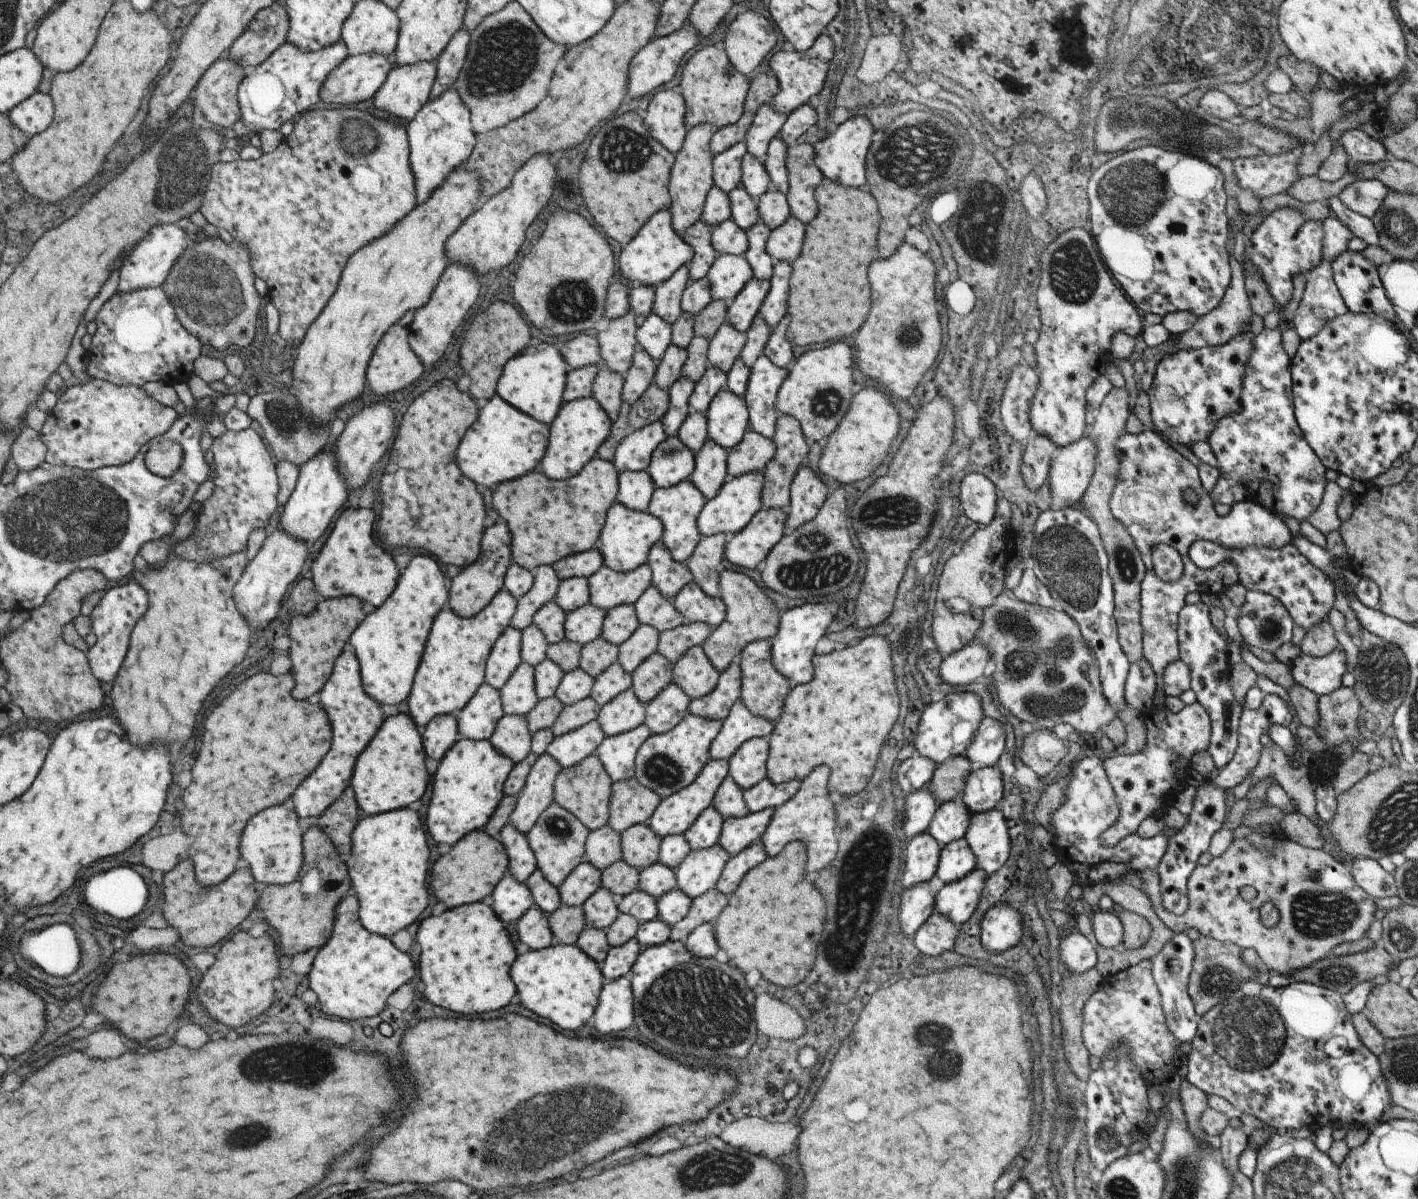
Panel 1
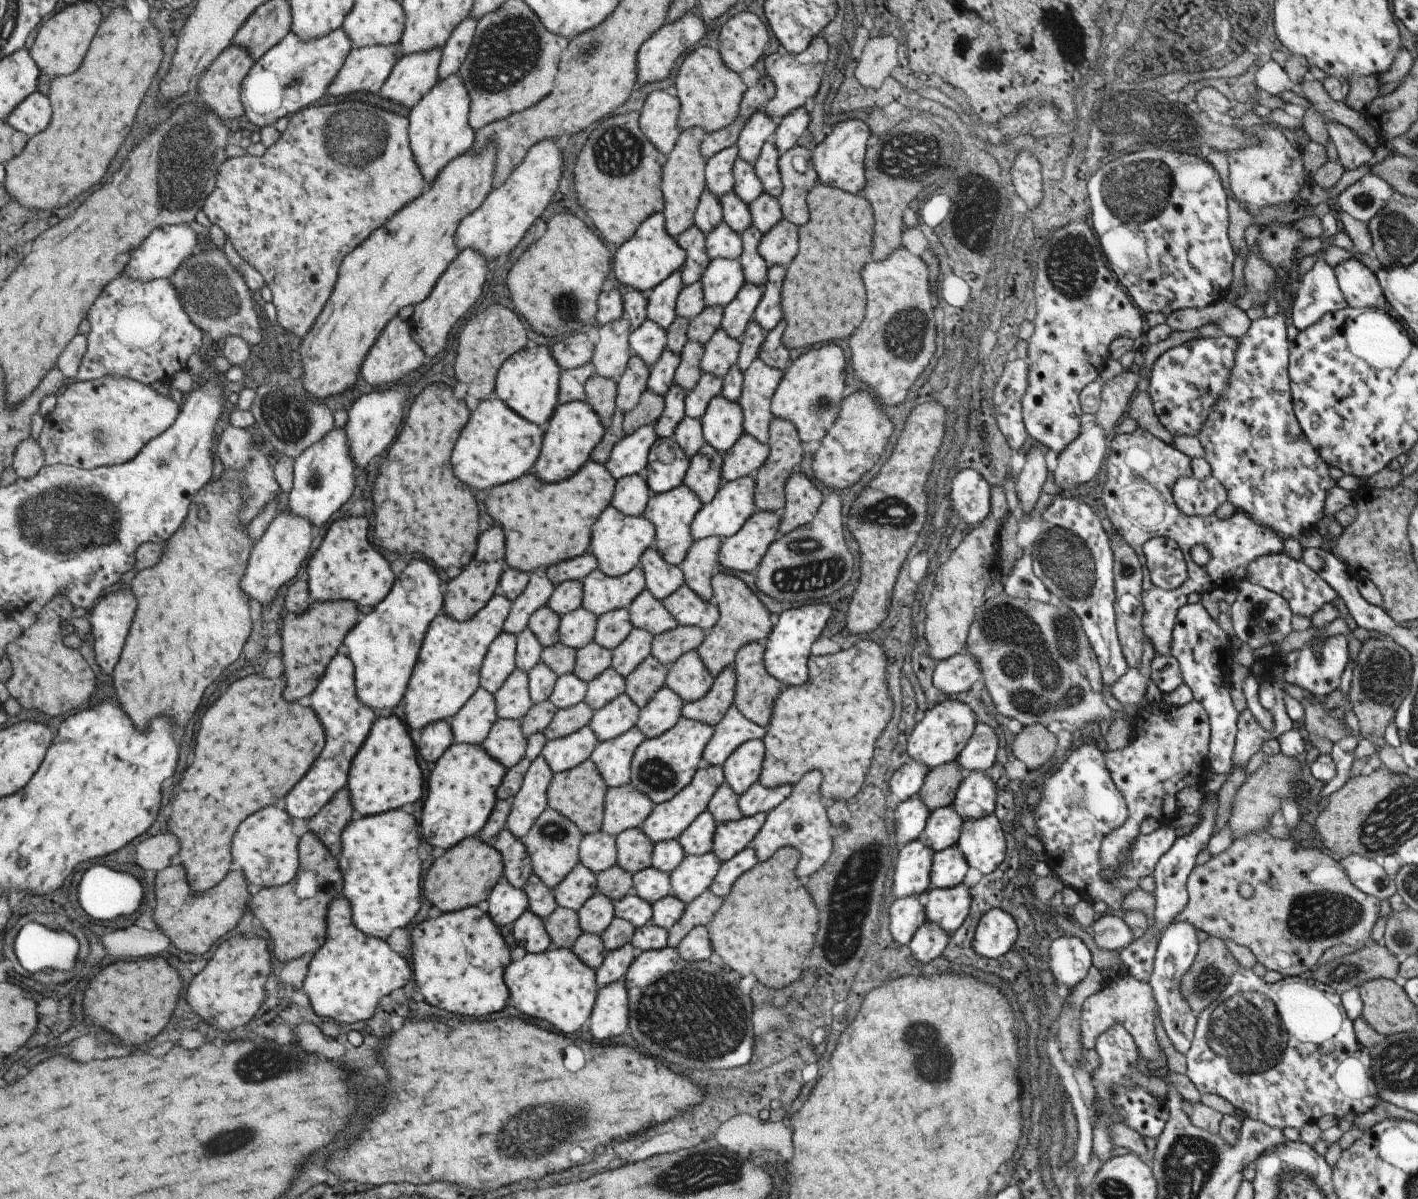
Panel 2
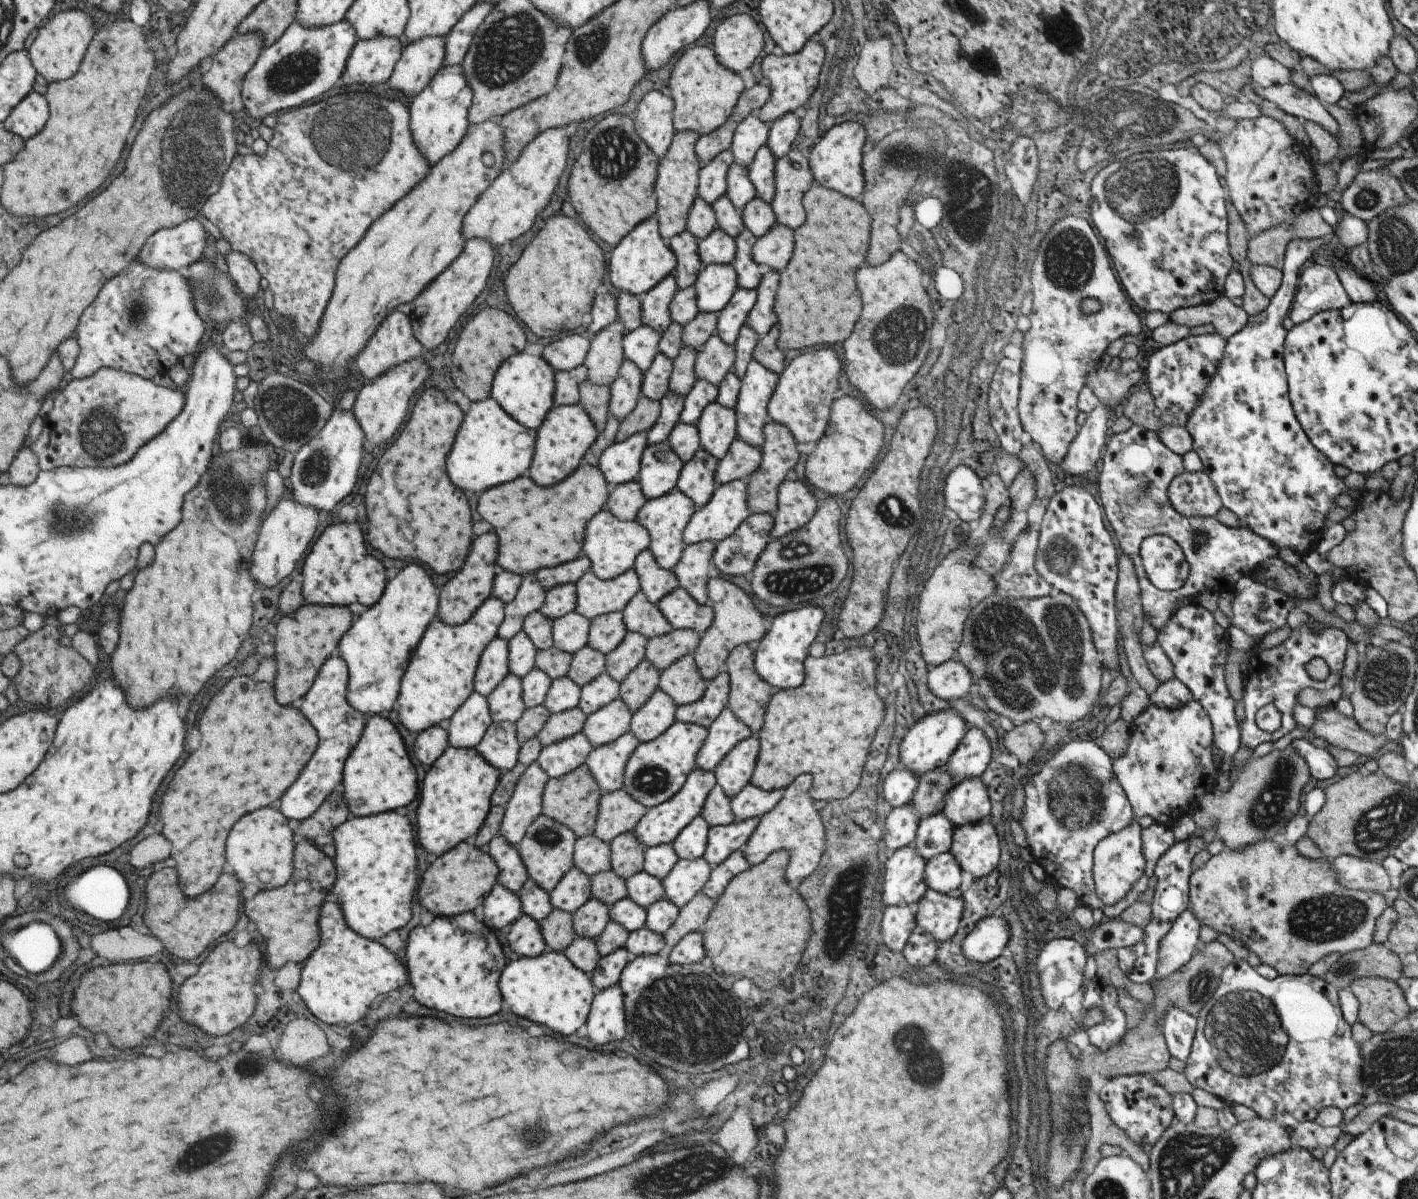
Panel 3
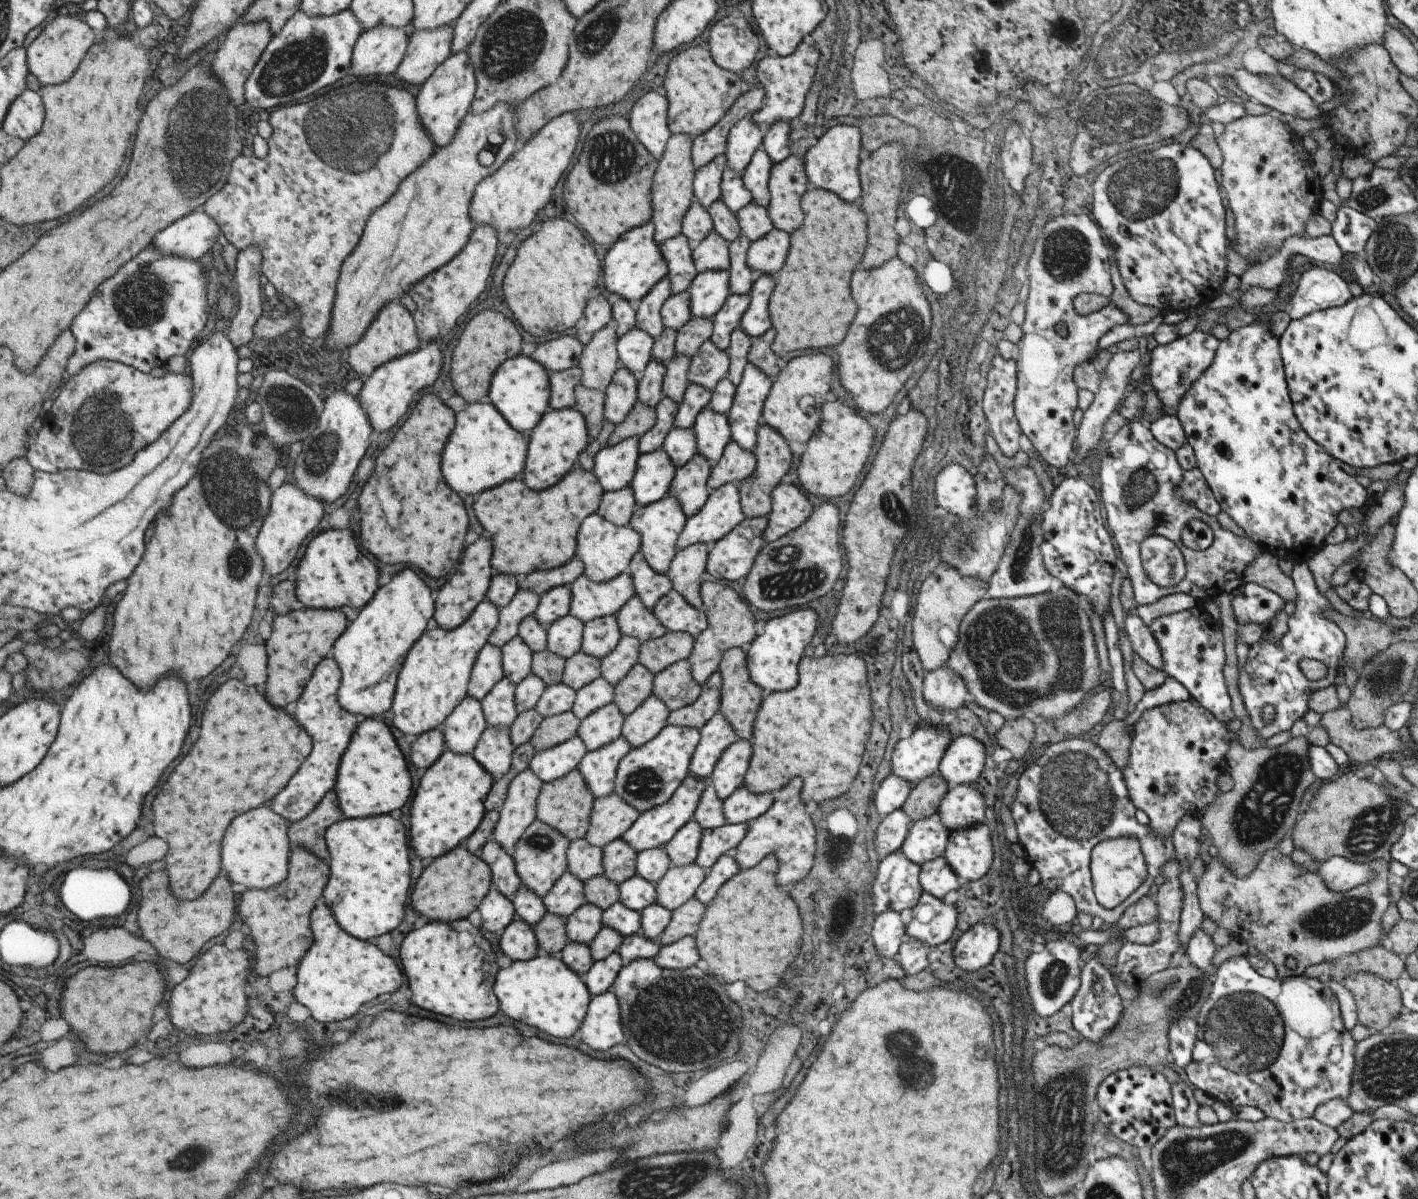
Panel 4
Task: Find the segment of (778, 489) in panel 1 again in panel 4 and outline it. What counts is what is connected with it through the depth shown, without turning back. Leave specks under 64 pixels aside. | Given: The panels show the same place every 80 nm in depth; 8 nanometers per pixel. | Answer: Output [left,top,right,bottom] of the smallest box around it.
[737,424,791,518]

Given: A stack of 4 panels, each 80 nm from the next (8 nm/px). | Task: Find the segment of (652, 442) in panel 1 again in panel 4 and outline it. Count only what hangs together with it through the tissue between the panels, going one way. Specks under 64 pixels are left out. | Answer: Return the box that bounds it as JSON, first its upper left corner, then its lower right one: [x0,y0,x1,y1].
[591,436,639,492]

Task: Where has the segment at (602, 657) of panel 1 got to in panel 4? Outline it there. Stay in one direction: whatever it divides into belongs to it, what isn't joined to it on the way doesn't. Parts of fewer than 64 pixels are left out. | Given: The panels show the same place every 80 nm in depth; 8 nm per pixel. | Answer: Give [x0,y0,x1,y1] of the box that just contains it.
[561,651,599,690]

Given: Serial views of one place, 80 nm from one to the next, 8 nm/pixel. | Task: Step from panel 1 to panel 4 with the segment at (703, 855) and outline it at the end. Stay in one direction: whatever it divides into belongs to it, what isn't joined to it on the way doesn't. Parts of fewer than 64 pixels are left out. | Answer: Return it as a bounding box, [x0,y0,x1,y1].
[654,862,706,912]

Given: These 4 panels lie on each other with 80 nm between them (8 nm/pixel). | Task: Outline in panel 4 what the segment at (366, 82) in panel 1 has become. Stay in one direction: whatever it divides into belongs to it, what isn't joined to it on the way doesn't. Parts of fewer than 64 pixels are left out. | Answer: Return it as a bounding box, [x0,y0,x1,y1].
[350,25,407,78]

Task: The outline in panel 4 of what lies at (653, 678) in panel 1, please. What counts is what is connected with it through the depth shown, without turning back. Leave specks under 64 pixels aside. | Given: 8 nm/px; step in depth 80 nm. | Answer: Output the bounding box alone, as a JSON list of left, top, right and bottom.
[611,663,653,716]

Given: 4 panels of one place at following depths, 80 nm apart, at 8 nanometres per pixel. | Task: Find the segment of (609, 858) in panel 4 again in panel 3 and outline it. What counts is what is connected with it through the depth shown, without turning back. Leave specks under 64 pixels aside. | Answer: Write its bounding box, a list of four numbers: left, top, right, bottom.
[610,832,645,880]

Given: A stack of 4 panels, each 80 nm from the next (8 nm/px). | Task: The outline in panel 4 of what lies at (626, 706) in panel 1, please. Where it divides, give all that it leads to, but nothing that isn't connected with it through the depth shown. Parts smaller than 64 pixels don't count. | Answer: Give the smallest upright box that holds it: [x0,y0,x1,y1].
[576,702,623,752]

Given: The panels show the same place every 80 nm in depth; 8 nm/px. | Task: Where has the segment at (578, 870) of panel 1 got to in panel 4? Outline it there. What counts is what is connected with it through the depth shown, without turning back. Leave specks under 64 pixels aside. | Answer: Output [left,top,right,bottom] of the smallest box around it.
[541,871,583,918]

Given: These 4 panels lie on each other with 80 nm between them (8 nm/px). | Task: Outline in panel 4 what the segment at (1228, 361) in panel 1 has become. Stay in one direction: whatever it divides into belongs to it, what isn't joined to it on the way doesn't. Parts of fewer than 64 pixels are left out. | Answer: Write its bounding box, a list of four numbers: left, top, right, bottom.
[1147,331,1219,417]

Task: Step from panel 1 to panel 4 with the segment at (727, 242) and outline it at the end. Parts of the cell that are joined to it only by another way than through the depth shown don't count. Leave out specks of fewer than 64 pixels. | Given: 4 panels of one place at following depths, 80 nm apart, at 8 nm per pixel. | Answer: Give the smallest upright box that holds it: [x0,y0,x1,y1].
[691,231,729,273]

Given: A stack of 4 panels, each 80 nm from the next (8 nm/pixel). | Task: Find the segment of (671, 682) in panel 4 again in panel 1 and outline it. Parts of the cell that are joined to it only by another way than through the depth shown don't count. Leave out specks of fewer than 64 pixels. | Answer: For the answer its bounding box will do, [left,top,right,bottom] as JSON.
[672,645,720,699]

